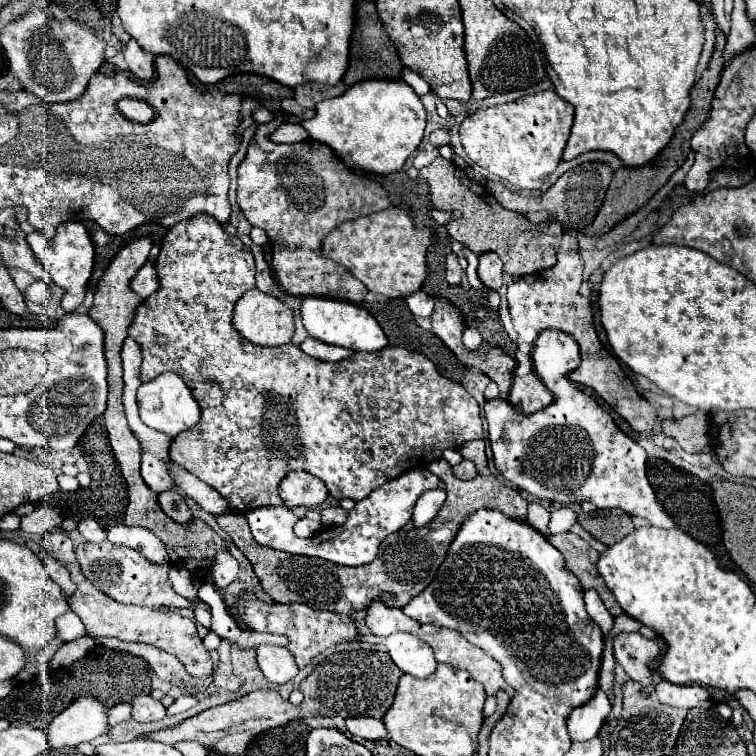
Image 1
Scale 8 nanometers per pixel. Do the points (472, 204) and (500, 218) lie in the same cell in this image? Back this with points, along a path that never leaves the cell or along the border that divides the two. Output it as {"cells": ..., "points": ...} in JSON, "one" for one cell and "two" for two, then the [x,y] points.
{"cells":"one","points":[[488,212]]}

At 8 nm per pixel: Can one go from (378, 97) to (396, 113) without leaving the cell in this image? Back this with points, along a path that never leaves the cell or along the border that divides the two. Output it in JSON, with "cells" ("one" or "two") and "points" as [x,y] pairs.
{"cells":"one","points":[[386,102]]}

